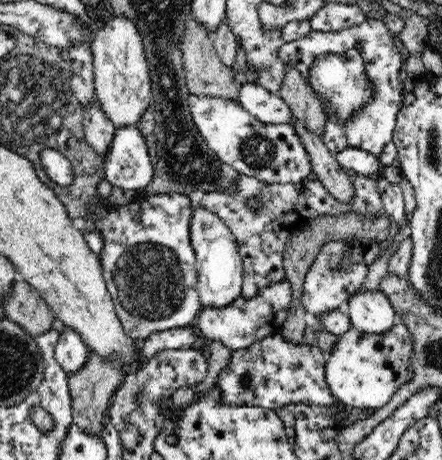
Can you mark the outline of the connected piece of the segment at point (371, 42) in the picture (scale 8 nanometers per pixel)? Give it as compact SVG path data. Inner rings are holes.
M366 18L360 25L341 29L335 32L319 32L310 30L304 37L296 41L288 41L279 50L280 61L286 66L293 65L298 68L302 78L310 86L310 68L316 57L336 54L340 55L349 48L362 48L363 61L367 77L375 89L374 96L366 103L365 107L357 112L345 126L346 141L350 148L362 149L380 157L387 143L392 141L392 133L395 129L396 119L403 101L403 84L400 83L400 70L402 69L402 57L394 43L393 35L388 26L376 18Z

